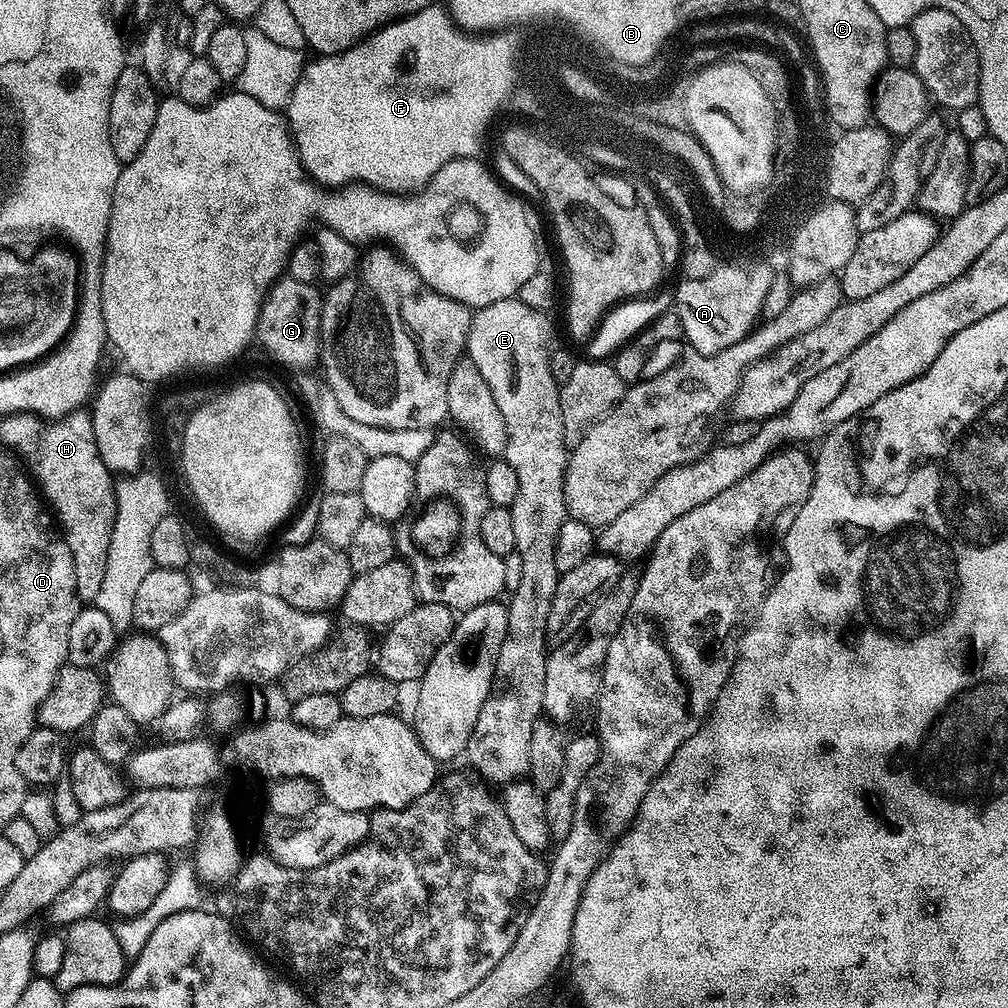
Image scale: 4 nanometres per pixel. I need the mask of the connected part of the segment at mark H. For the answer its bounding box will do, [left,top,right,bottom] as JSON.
[5,411,116,602]

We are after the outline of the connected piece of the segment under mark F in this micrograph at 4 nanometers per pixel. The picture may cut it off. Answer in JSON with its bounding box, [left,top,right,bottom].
[286,6,509,194]

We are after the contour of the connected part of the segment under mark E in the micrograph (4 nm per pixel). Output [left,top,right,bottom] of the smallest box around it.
[466,296,570,786]

